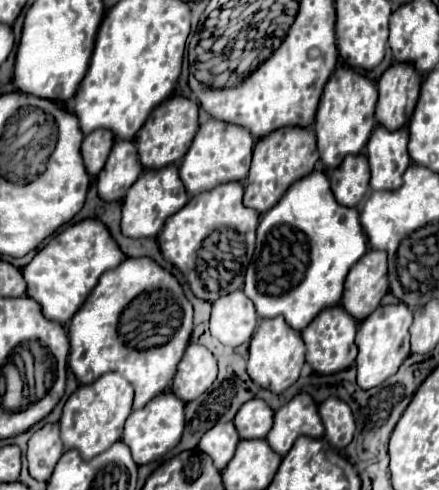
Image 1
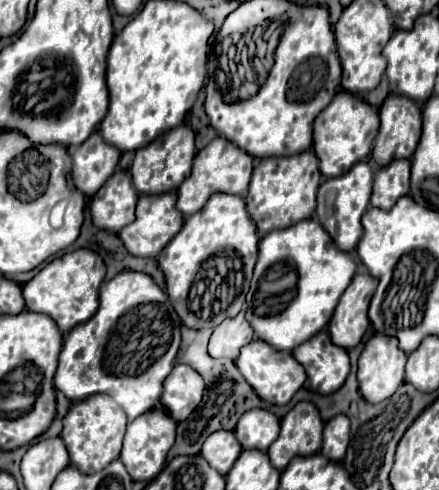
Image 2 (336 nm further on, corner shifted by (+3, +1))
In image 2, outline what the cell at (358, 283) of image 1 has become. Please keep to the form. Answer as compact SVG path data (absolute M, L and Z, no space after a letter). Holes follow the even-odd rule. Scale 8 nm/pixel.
M369 274L353 276L327 326L333 344L351 350L361 342L365 330L369 328L367 308L375 288L377 288L377 280L373 276Z

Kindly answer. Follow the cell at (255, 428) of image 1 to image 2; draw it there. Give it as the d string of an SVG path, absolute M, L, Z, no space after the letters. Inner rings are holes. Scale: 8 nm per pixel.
M267 410L245 412L235 428L235 436L245 450L267 450L279 436L279 418Z

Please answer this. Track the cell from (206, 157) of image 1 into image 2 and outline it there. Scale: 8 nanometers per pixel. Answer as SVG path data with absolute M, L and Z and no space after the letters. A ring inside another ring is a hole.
M227 138L211 140L195 156L193 170L191 170L189 178L185 178L185 182L177 190L177 208L179 208L179 212L183 216L191 216L191 214L199 212L207 204L207 200L217 192L245 194L247 186L249 186L249 180L251 180L251 172L253 172L253 158L247 156L247 152L243 152L235 144L231 144Z

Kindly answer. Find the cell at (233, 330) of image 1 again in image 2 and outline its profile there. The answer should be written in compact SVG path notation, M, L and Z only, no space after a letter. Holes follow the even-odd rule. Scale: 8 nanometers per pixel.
M239 312L235 318L223 320L209 340L211 358L229 358L237 360L239 350L253 340L253 328L245 320L245 312Z

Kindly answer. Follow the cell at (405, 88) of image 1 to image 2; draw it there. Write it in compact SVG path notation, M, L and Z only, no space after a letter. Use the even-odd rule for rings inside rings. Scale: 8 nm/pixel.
M391 94L383 102L379 114L381 114L381 126L379 126L379 134L375 138L375 144L373 144L373 160L375 160L375 164L379 168L383 168L389 162L399 160L399 158L411 160L411 156L415 154L415 148L419 144L419 136L421 136L421 128L423 128L421 104L413 102L407 96L395 96L395 94Z

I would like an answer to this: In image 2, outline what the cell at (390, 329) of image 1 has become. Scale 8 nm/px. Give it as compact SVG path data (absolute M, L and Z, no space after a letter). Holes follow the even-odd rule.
M375 334L359 358L359 390L369 404L379 404L395 394L405 380L405 352L391 336Z

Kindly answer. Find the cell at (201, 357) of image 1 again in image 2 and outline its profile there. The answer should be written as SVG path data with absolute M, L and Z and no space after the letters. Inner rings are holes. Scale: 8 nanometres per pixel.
M177 364L165 380L161 404L175 422L181 422L199 406L203 390L203 378L191 366Z

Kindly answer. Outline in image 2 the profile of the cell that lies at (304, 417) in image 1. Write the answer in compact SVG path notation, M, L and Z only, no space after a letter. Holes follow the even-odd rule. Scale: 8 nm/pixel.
M299 402L281 420L281 434L267 450L271 464L283 472L291 458L311 456L321 448L323 420L311 402Z

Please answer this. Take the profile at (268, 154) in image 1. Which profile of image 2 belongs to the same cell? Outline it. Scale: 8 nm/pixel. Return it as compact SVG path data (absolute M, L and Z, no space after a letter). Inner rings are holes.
M311 150L289 158L263 158L257 162L245 202L247 202L247 212L255 222L261 238L271 230L289 228L291 224L307 220L315 214L317 188L323 180L317 164L319 160Z

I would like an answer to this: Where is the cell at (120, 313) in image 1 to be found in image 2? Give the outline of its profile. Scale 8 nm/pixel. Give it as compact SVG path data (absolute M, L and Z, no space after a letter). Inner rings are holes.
M125 270L99 288L97 314L77 324L61 350L55 388L71 402L93 394L109 394L125 410L129 422L155 408L181 342L181 320L167 294L143 272Z

